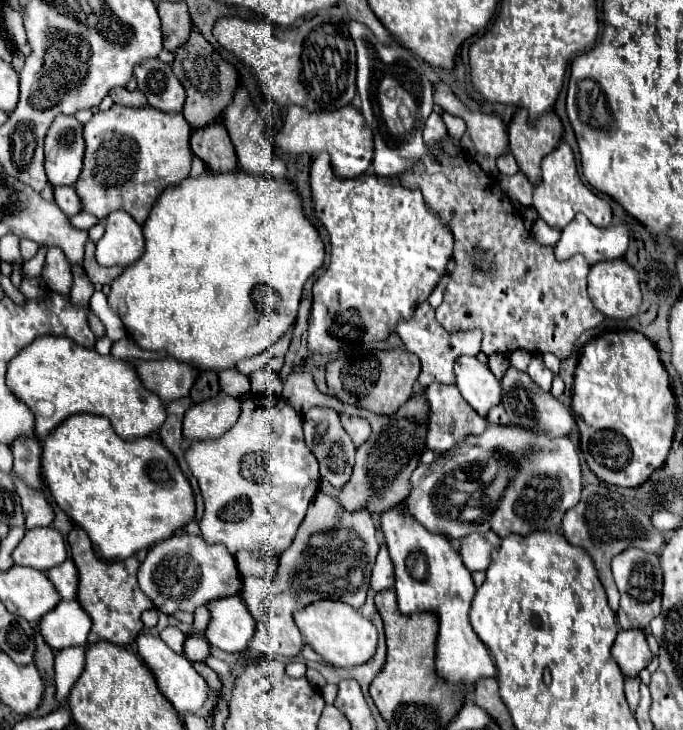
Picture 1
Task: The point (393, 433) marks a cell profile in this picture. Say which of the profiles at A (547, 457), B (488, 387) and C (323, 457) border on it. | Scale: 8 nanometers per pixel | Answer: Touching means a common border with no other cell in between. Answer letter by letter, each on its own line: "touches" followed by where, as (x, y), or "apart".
A: touches (409, 482)
B: apart
C: touches (349, 476)

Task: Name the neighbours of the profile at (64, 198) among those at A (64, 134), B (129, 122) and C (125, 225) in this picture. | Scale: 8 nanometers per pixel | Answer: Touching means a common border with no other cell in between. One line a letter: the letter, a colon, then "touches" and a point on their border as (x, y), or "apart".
A: touches (64, 185)
B: touches (79, 197)
C: apart

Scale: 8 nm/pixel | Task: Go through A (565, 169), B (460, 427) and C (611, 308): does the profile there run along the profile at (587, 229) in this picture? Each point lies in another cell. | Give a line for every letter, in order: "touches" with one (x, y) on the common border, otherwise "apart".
A: touches (588, 220)
B: apart
C: touches (607, 260)

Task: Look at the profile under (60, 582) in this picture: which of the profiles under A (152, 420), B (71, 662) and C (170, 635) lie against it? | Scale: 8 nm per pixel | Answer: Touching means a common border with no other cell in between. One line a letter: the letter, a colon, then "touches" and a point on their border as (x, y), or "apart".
A: apart
B: apart
C: apart

